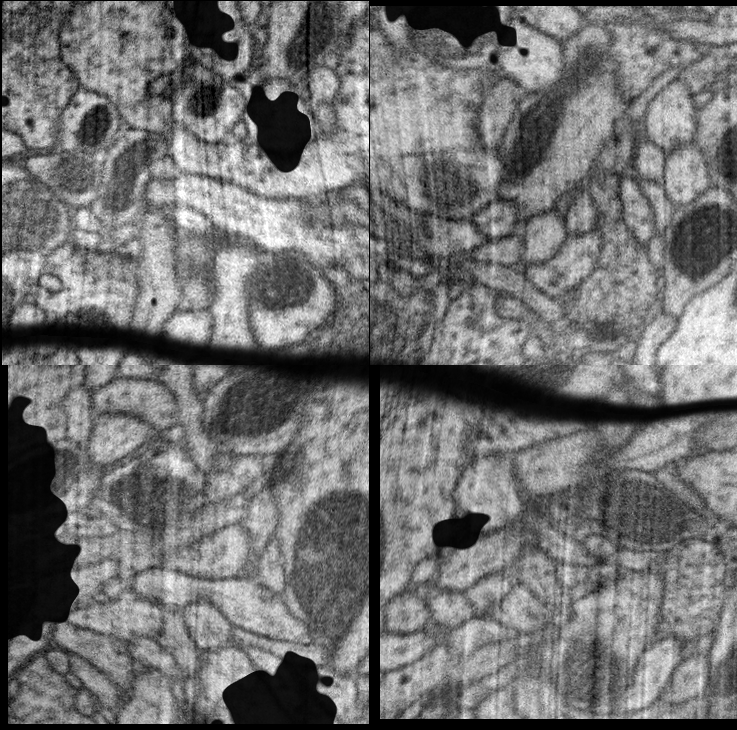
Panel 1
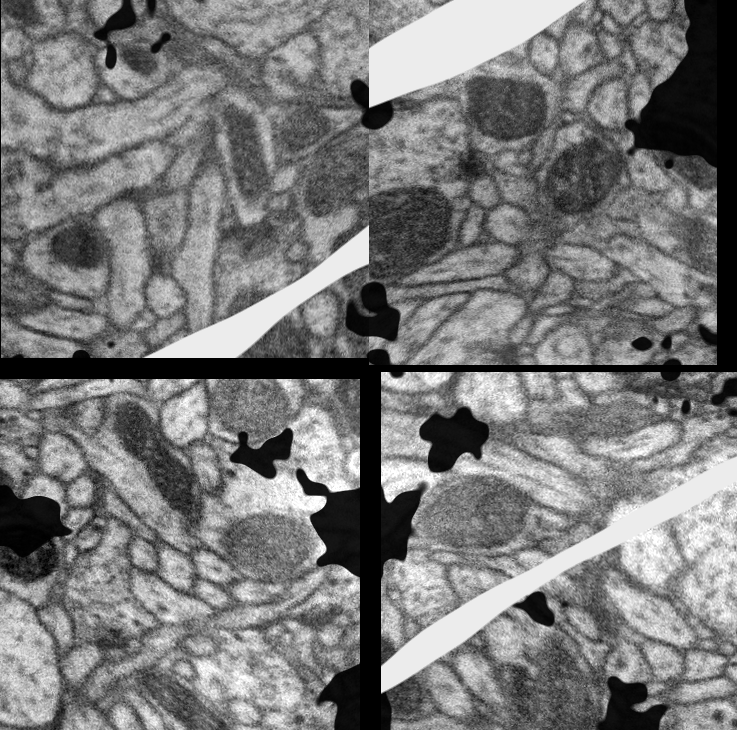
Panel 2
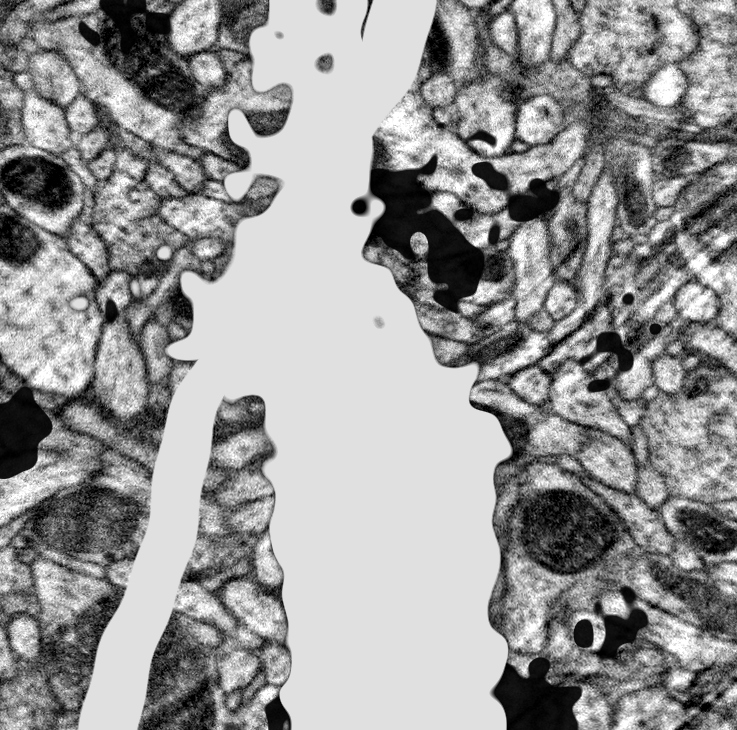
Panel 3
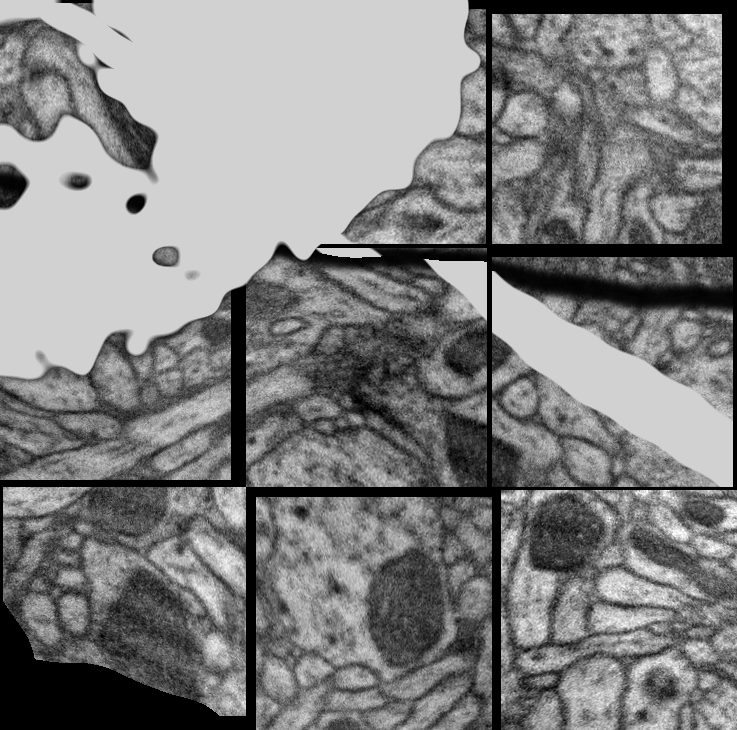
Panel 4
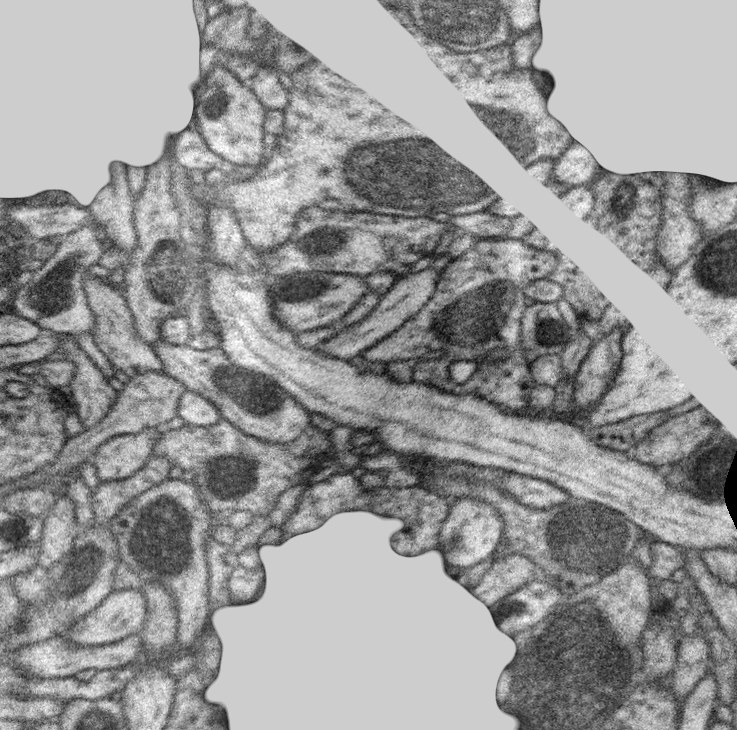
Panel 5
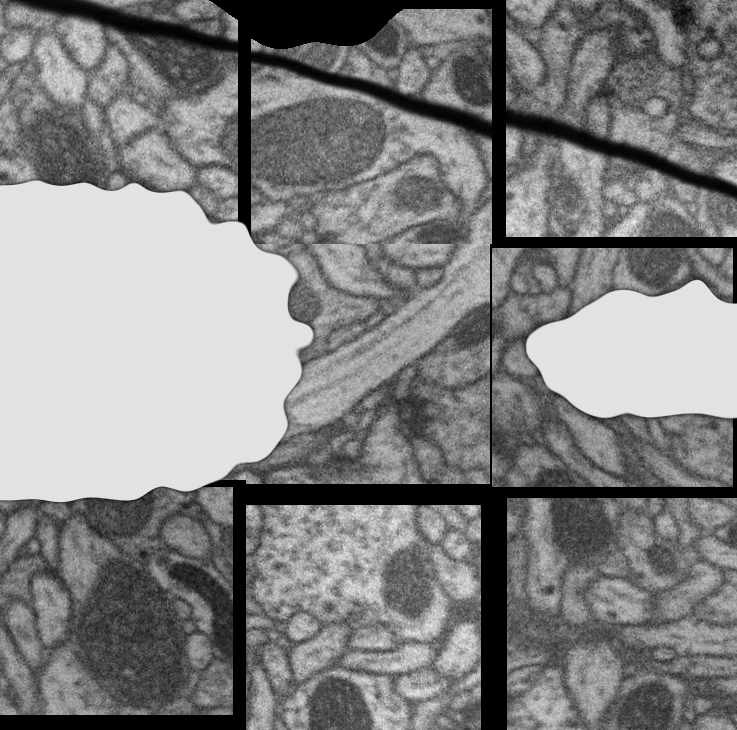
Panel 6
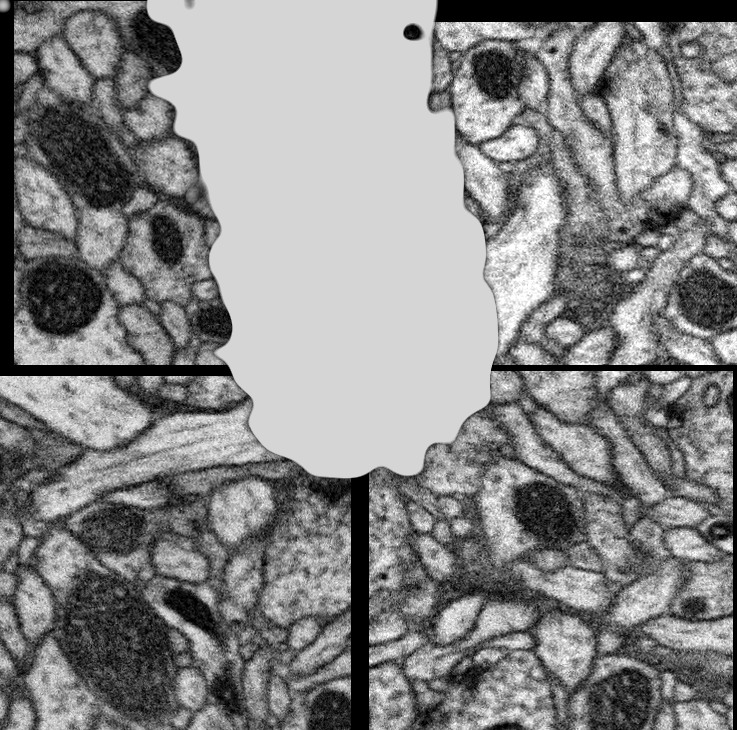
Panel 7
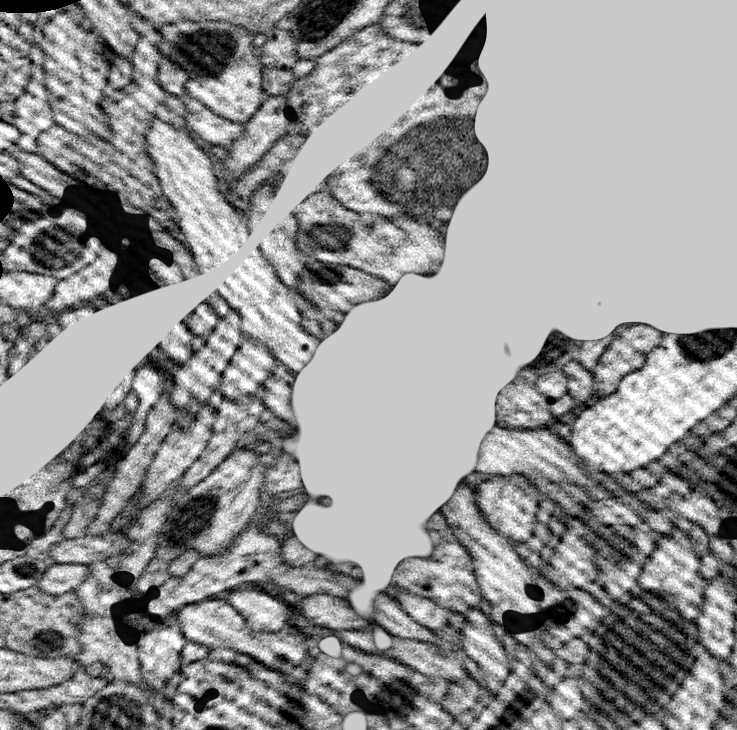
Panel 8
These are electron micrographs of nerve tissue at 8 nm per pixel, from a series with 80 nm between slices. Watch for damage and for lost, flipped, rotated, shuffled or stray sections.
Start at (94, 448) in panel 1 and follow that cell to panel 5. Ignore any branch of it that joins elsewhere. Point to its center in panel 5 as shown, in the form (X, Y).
(115, 459)

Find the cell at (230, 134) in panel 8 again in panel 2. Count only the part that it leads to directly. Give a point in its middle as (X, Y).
(131, 70)

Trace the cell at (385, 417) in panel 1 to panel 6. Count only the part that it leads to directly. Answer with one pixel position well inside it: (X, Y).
(343, 551)

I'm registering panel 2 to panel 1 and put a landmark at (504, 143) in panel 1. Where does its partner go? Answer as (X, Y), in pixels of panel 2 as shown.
(205, 503)

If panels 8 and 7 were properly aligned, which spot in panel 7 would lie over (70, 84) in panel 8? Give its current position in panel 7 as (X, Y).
(647, 113)

